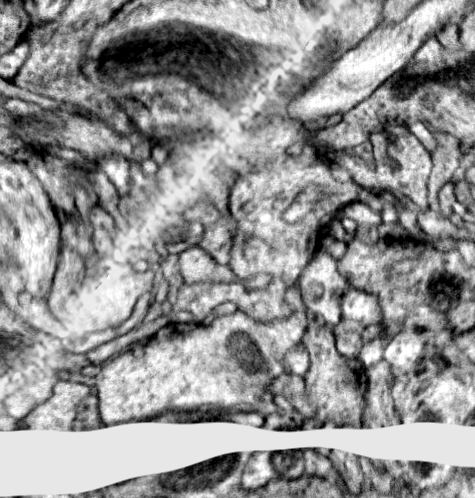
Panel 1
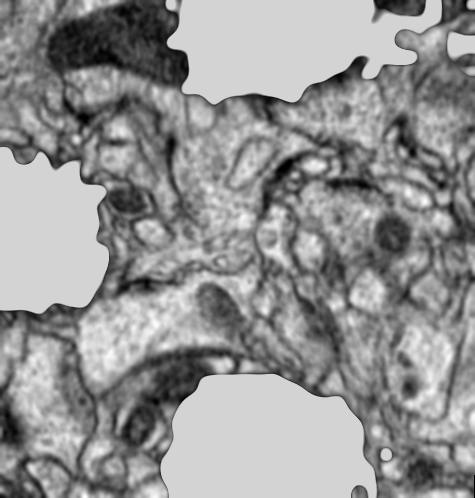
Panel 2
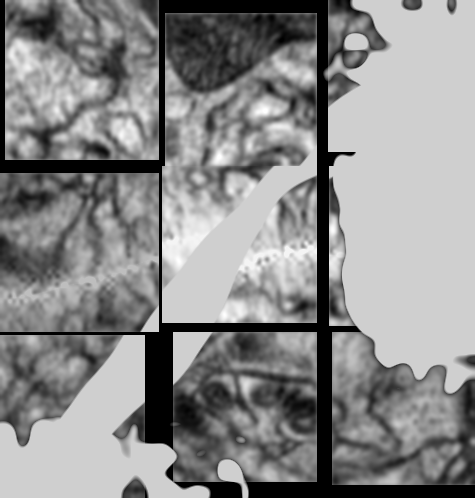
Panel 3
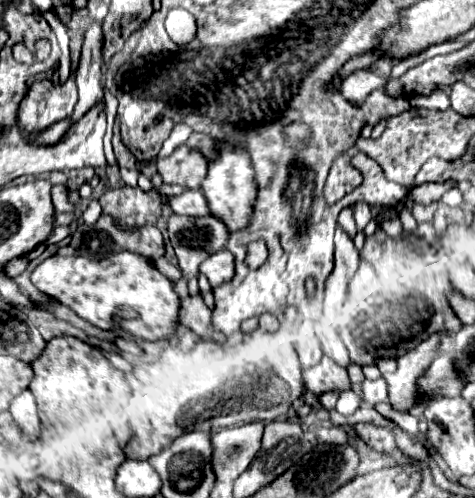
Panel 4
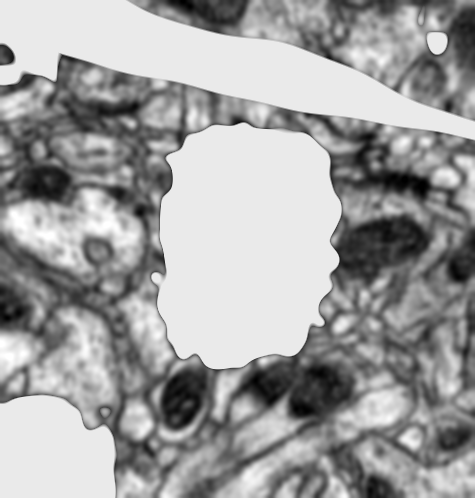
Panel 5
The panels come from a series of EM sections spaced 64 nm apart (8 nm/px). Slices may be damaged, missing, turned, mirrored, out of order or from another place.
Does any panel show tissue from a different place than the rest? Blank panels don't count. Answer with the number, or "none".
none

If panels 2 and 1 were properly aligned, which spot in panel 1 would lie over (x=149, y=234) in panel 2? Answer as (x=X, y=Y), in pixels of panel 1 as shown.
(x=191, y=265)

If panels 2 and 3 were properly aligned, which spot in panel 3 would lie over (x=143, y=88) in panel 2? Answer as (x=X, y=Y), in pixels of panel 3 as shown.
(x=243, y=82)

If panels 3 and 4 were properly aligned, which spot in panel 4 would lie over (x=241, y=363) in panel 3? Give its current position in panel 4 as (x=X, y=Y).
(x=264, y=409)

